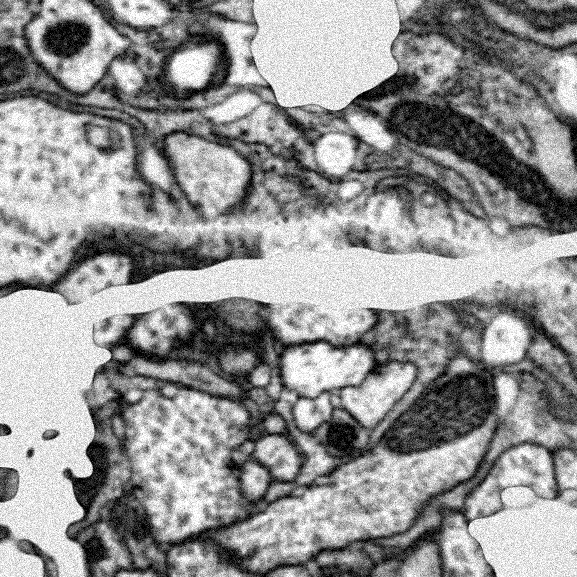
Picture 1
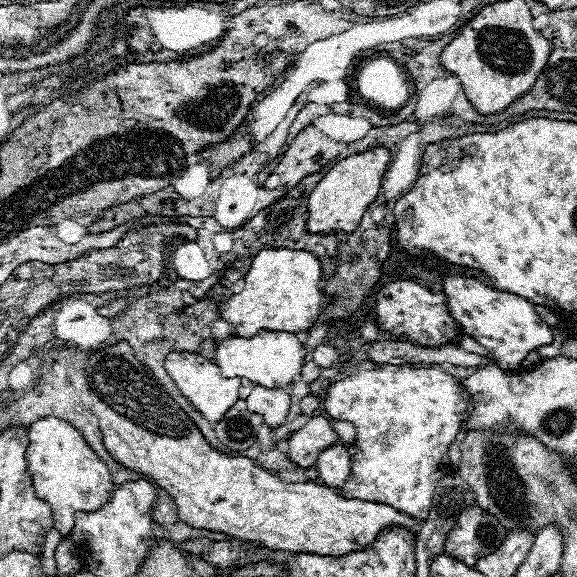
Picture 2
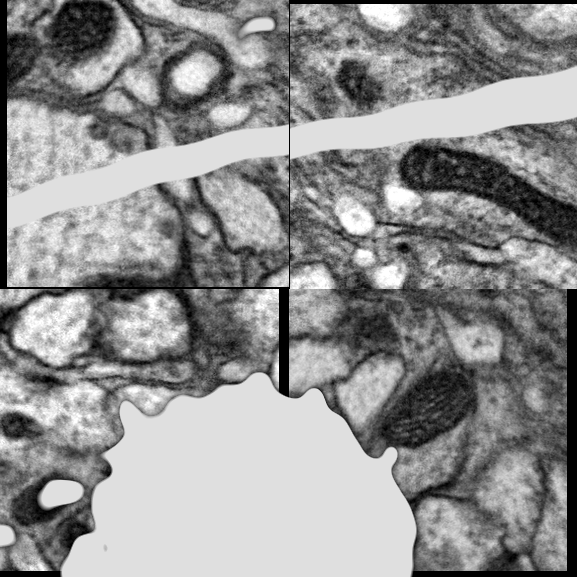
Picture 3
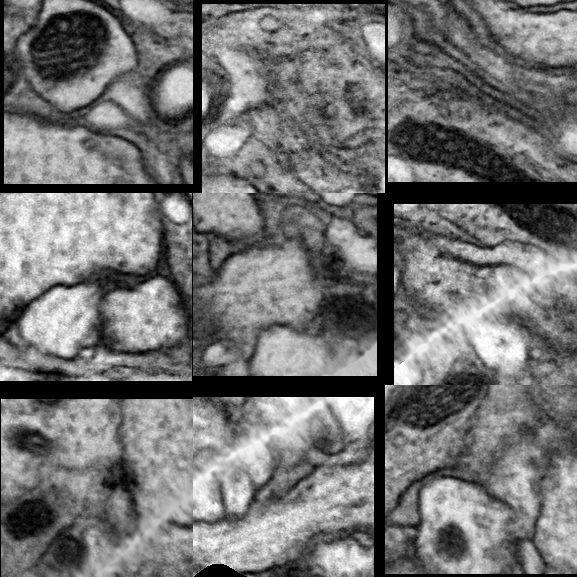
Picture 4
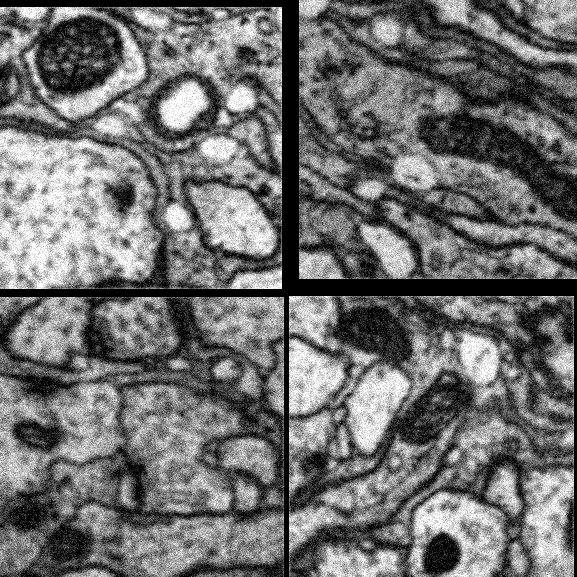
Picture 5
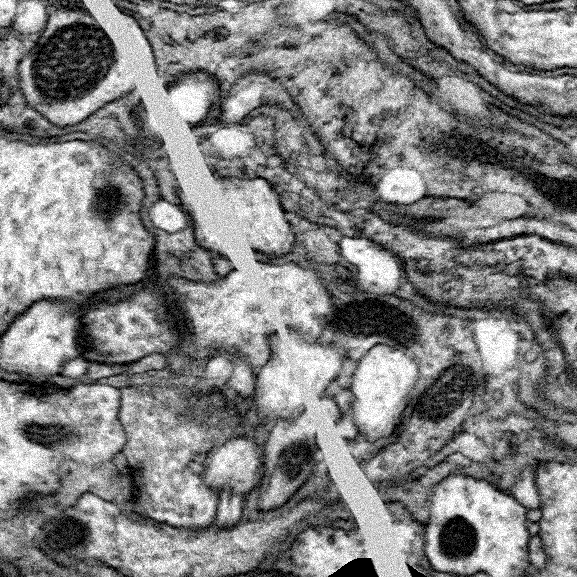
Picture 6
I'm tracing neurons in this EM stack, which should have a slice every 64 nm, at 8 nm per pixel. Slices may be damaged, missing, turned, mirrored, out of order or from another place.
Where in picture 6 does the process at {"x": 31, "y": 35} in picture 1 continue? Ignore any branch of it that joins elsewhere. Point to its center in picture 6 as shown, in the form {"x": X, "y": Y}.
{"x": 82, "y": 64}

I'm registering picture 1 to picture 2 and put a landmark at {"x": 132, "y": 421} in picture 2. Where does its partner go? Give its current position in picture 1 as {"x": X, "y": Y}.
{"x": 448, "y": 441}

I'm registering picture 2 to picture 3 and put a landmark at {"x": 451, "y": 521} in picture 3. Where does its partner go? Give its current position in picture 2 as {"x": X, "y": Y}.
{"x": 122, "y": 503}

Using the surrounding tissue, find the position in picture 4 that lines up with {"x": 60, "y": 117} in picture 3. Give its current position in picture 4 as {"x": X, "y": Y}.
{"x": 51, "y": 130}

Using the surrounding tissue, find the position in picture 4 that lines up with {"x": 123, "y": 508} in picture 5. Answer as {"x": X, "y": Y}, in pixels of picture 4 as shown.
{"x": 117, "y": 523}

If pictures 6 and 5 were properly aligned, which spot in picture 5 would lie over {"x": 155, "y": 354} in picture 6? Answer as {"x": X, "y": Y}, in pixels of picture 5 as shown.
{"x": 157, "y": 354}

